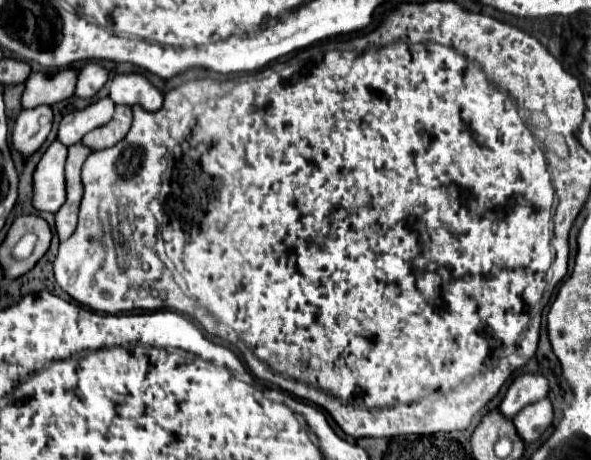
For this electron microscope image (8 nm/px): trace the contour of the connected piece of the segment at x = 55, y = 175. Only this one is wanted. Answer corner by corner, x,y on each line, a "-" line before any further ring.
51,142
33,174
33,204
41,212
57,212
67,198
65,184
67,146

